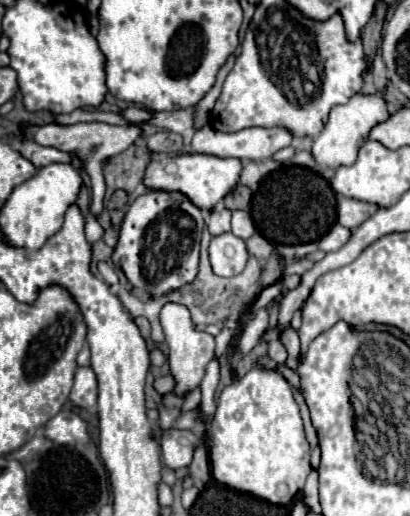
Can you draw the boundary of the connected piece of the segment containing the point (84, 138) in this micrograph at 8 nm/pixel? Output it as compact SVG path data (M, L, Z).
M79 122L79 124L23 124L21 126L21 136L35 140L37 144L43 146L53 146L63 152L75 152L83 164L85 172L91 180L91 190L93 190L93 202L91 202L91 214L99 216L103 210L103 196L105 196L105 178L103 178L103 160L111 158L123 150L127 150L139 136L143 134L141 126L137 124L127 124L123 128L101 128L101 122Z

